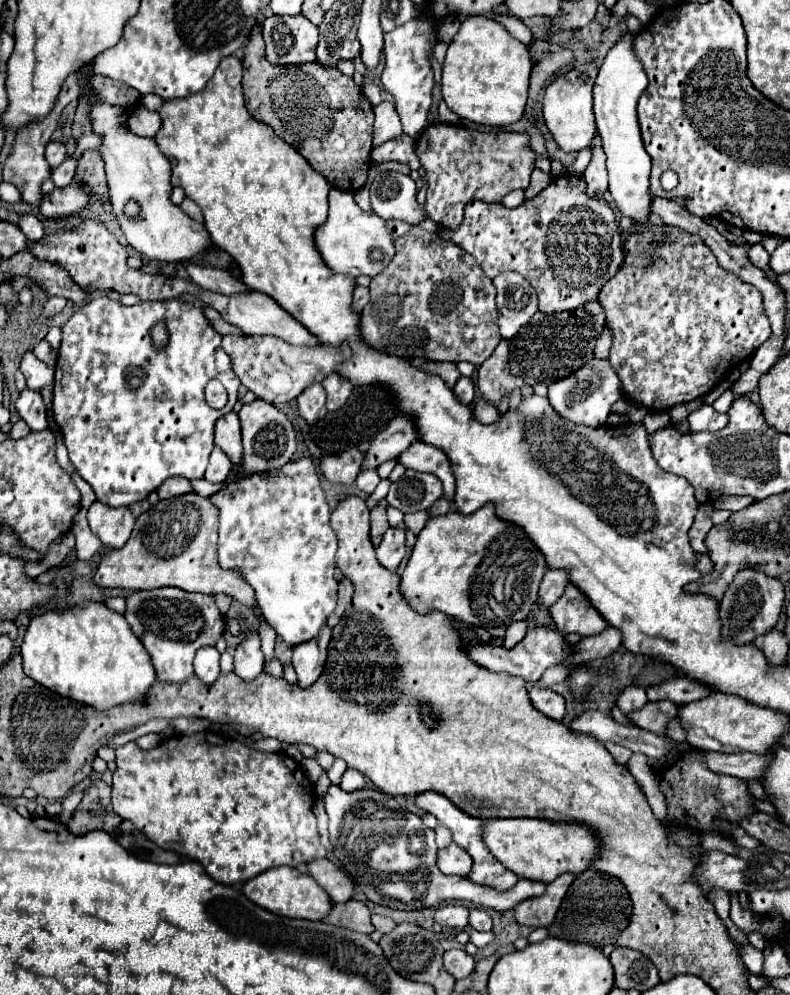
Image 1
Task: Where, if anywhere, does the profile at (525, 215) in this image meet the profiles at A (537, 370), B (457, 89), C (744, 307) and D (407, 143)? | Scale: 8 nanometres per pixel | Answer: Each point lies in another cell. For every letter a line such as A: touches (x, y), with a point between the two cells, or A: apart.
A: touches (565, 310)
B: apart
C: touches (613, 276)
D: apart

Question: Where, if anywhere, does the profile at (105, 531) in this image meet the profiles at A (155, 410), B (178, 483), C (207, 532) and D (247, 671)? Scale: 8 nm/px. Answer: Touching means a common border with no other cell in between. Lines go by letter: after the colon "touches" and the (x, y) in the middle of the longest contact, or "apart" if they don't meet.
A: touches (111, 506)
B: apart
C: touches (128, 537)
D: apart

